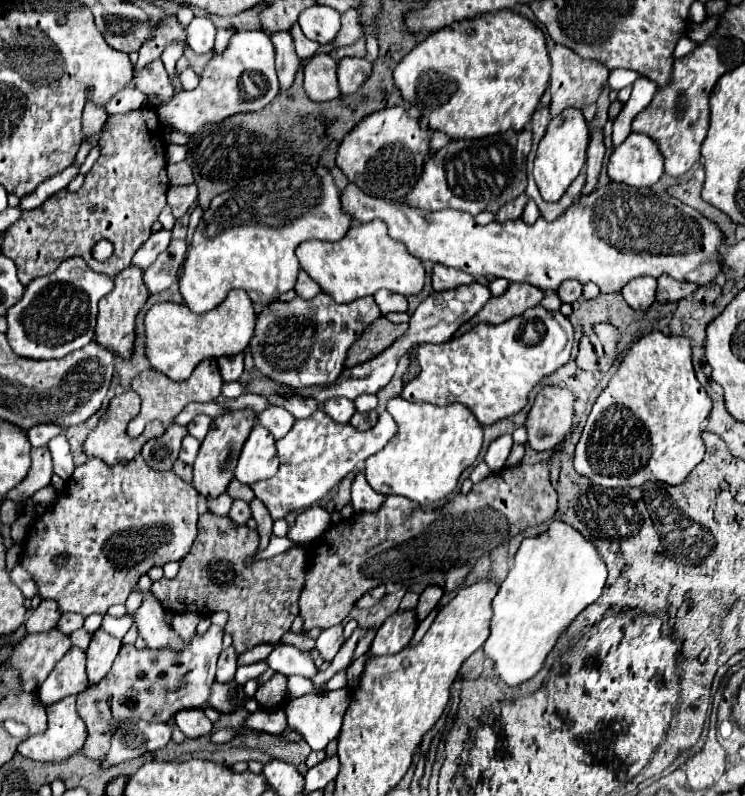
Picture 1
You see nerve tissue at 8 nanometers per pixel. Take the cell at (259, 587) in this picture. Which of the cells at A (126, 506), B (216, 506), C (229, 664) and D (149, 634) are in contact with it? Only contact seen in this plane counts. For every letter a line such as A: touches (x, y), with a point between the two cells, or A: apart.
A: touches (193, 540)
B: touches (217, 514)
C: touches (235, 650)
D: touches (158, 599)

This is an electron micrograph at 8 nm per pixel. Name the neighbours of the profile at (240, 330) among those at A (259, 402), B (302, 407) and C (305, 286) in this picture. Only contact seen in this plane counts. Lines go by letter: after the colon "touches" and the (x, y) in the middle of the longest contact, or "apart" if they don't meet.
A: apart
B: apart
C: apart

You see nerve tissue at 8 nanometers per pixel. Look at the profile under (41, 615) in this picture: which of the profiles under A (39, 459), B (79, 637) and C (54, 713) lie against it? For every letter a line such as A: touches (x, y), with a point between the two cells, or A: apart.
A: apart
B: apart
C: apart

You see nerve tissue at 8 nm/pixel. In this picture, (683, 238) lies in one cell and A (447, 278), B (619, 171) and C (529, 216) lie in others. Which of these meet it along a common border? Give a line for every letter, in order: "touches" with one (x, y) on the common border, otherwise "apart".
A: touches (456, 268)
B: touches (629, 185)
C: touches (532, 223)

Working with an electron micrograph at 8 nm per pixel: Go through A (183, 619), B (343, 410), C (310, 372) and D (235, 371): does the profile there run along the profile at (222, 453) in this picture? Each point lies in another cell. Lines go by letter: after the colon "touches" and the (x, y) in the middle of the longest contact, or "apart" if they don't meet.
A: apart
B: apart
C: apart
D: apart

